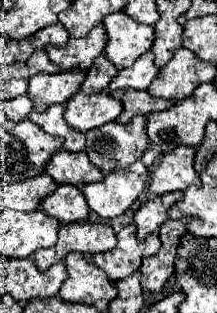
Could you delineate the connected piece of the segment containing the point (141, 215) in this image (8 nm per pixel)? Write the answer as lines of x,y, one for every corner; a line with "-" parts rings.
169,192
163,196
155,196
141,204
141,208
135,214
135,224
137,224
137,238
143,240
149,234
155,234
163,222
169,218
167,212
169,208
183,198
183,192

